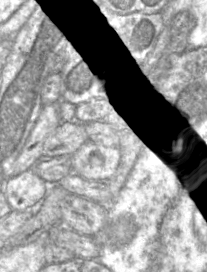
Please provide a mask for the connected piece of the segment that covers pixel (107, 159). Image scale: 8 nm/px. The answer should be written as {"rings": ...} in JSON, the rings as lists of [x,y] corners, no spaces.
{"rings":[[[87,140],[72,154],[73,172],[86,179],[108,180],[117,171],[121,150]]]}

